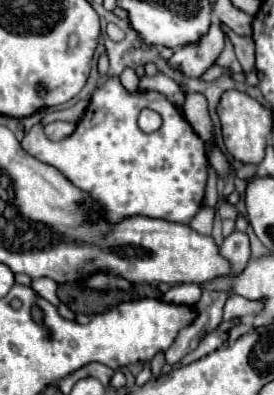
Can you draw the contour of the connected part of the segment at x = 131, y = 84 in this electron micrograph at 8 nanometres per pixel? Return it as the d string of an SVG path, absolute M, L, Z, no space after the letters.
M126 67L122 73L120 73L120 81L122 85L128 89L128 91L136 91L138 89L138 75L132 67Z

